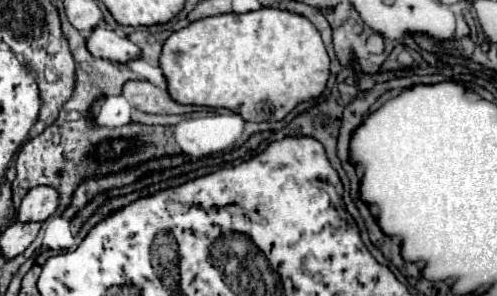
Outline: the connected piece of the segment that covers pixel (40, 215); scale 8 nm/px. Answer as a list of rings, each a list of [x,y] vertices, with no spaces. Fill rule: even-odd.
[[[38,185],[26,193],[22,199],[18,219],[28,221],[46,221],[58,209],[58,191],[48,185]]]

